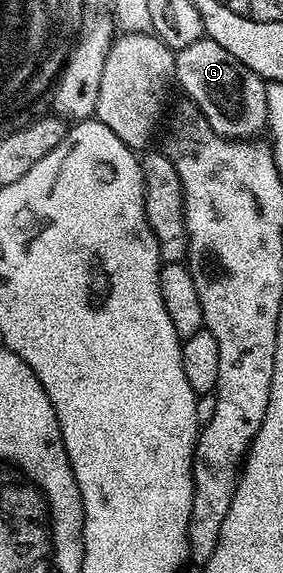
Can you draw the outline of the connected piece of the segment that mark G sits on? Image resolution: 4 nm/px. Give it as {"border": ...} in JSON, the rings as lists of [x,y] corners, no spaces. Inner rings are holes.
{"border":[[[203,37],[192,45],[177,48],[174,57],[174,79],[182,86],[185,98],[200,109],[218,135],[226,139],[253,140],[267,130],[267,80],[260,78],[248,65],[241,63],[215,39]]]}

